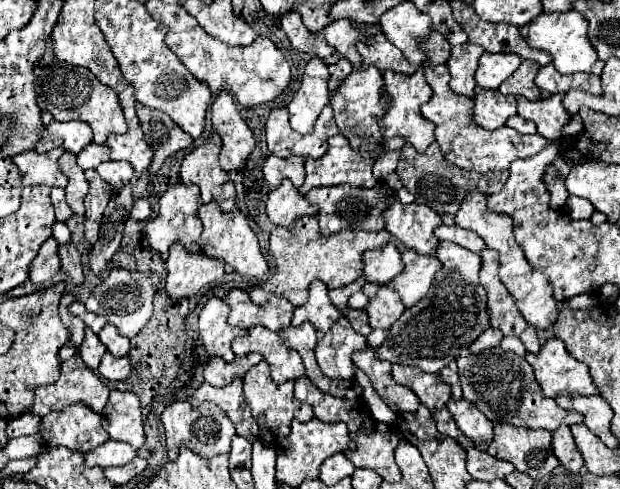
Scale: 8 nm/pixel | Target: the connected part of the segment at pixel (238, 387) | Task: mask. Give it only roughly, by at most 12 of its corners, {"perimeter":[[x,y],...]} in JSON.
{"perimeter":[[243,379],[225,387],[203,383],[191,397],[219,405],[237,435],[251,443],[259,427],[243,397]]}

